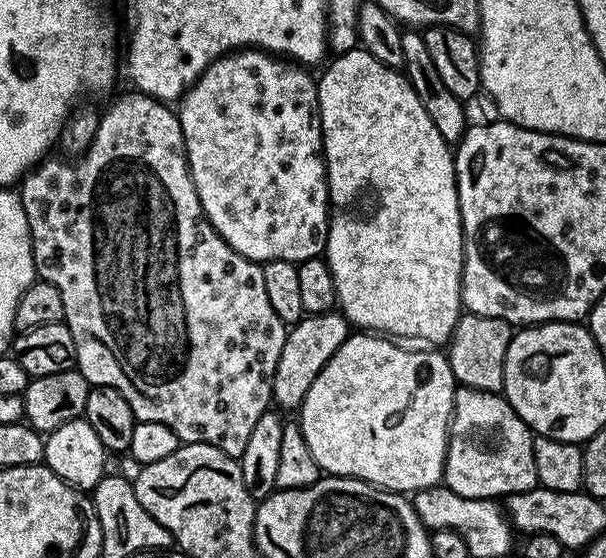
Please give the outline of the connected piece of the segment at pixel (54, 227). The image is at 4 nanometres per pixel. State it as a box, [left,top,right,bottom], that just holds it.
[21,93,288,460]

